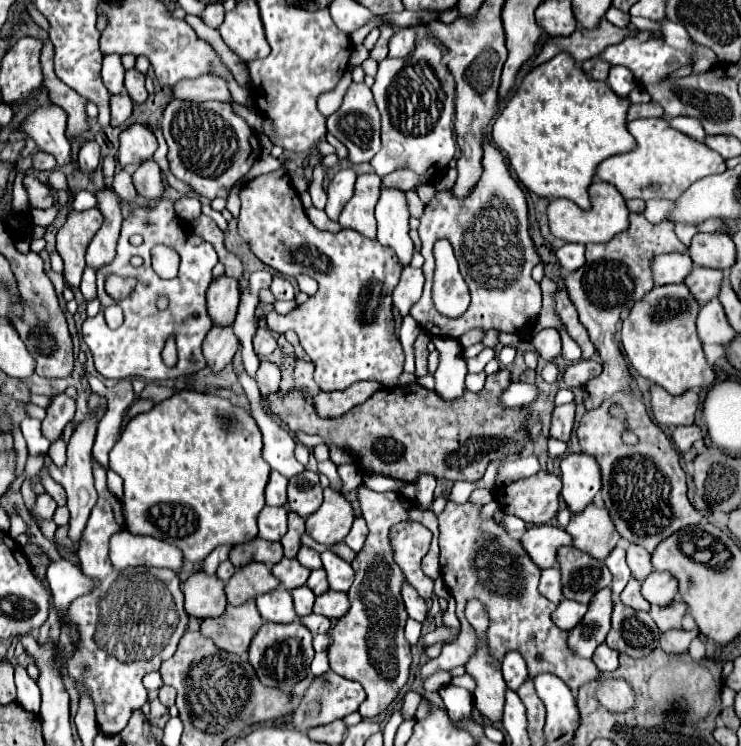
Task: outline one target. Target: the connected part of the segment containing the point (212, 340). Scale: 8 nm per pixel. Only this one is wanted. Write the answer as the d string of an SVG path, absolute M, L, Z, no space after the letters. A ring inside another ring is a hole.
M213 325L203 341L203 355L215 373L223 369L227 363L231 363L237 349L239 337L235 335L233 325Z

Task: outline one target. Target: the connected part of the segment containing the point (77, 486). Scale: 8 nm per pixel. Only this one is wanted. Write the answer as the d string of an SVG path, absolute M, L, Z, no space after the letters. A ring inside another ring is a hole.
M89 415L85 421L81 421L77 425L77 429L73 431L69 443L67 443L67 463L65 467L59 469L60 473L52 474L52 466L49 465L50 476L63 485L63 489L67 491L67 507L71 511L71 519L69 519L69 539L73 543L79 543L83 529L87 525L89 513L97 501L97 491L93 487L93 465L91 465L91 447L93 447L93 439L95 439L95 431L97 431L97 417Z

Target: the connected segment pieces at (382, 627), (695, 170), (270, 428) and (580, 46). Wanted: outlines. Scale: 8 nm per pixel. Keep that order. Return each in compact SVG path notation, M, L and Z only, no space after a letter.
M361 485L357 491L359 491L363 519L367 521L369 527L369 535L363 549L351 561L351 567L355 571L355 581L347 591L351 609L333 627L333 643L327 649L327 653L329 653L329 665L337 675L345 679L355 679L363 685L367 693L367 701L361 703L359 713L363 717L377 717L391 705L399 689L407 683L409 665L411 665L411 645L405 639L407 613L403 607L405 603L401 601L401 585L405 583L405 575L401 573L401 567L393 559L389 531L393 525L401 521L419 521L427 529L431 529L433 541L429 553L425 555L425 573L429 573L431 579L437 579L441 575L439 545L437 545L439 529L437 529L437 517L431 511L419 509L417 505L405 501L399 493L377 493L367 489L365 485Z
M635 119L627 125L637 145L629 153L613 155L599 163L595 177L611 183L625 199L671 199L675 201L685 189L713 173L725 171L725 161L719 153L707 149L707 145L689 139L687 135L671 129L665 119Z
M247 373L239 375L239 383L243 385L245 395L249 399L251 417L257 421L257 427L263 435L263 457L265 457L265 461L271 465L271 469L279 471L287 479L303 473L305 467L293 455L293 449L295 449L293 435L285 427L281 427L273 419L273 415L265 409L263 397L257 389L257 383Z
M601 19L595 29L579 29L569 37L569 53L577 63L597 57L605 47L623 41L629 29L619 29L607 19Z

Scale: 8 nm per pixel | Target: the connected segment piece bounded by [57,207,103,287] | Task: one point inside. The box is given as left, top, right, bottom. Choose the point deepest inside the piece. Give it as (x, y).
(72, 240)

